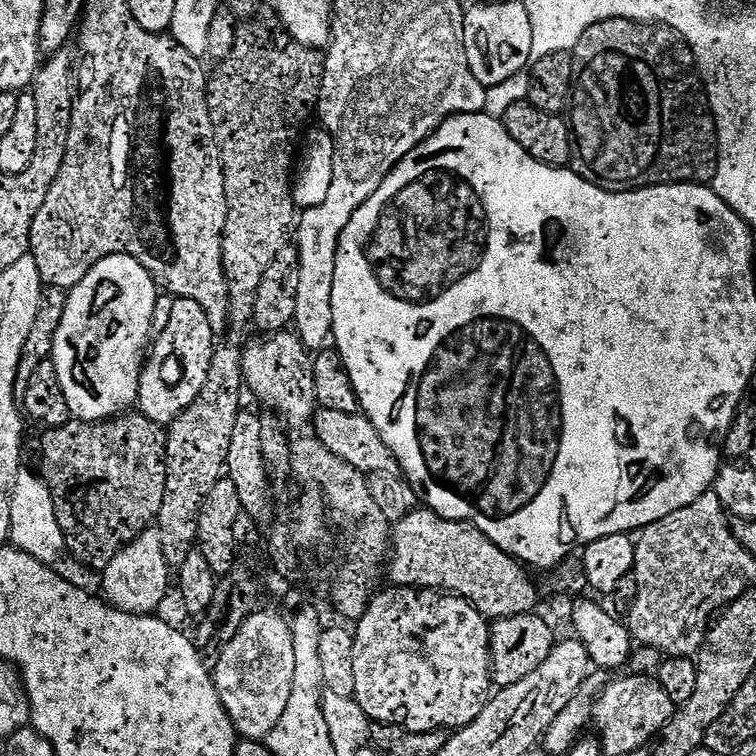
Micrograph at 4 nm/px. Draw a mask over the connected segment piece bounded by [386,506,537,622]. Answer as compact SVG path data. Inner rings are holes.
M427 506L417 507L415 512L411 512L406 518L395 521L394 531L392 534L392 551L390 553L390 563L386 568L386 576L392 579L393 585L401 588L423 588L425 590L435 590L443 592L445 594L451 594L453 596L460 597L461 600L468 601L469 604L481 612L489 621L495 622L498 620L505 620L511 616L526 616L537 611L536 608L536 584L531 580L529 569L525 565L521 564L520 561L516 560L510 554L506 554L501 548L498 547L494 542L490 542L490 538L486 538L486 534L482 534L482 530L478 530L472 524L465 524L463 520L447 520L442 518L439 514L432 511Z

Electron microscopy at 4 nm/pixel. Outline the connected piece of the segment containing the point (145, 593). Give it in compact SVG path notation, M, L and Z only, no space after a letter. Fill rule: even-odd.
M149 530L124 549L102 570L104 592L107 603L124 612L152 614L156 607L168 596L168 568L170 562L162 550L162 538L159 531Z

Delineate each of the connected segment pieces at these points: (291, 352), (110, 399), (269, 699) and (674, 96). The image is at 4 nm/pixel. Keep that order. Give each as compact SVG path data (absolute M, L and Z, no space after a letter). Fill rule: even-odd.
M292 330L264 334L259 338L261 340L252 340L242 348L240 361L247 391L252 391L265 409L280 414L293 433L300 432L303 428L311 429L318 411L313 353Z
M111 256L102 262L98 262L90 270L90 274L86 274L86 278L82 278L82 282L78 282L78 286L74 286L68 292L68 301L66 302L66 310L60 319L60 325L56 331L56 337L52 343L52 355L50 359L54 362L54 366L58 370L58 382L62 382L62 394L66 394L66 402L70 406L73 417L78 420L106 420L114 416L121 415L125 410L137 403L136 395L140 389L140 372L144 369L144 361L146 353L150 348L150 341L153 339L152 319L154 318L154 306L158 295L158 285L153 280L152 275L146 271L137 260L129 256Z
M258 610L244 620L244 625L219 649L216 668L214 664L218 698L236 728L237 737L257 742L267 741L282 714L286 714L296 673L291 623L276 612L264 611Z
M607 20L598 22L582 34L574 49L574 87L570 101L570 131L574 137L574 170L578 175L599 188L614 192L626 192L634 188L652 188L656 184L703 184L711 185L716 177L716 164L720 161L716 118L712 115L712 105L708 103L708 90L696 66L692 47L678 35L661 24L643 24L633 20Z

